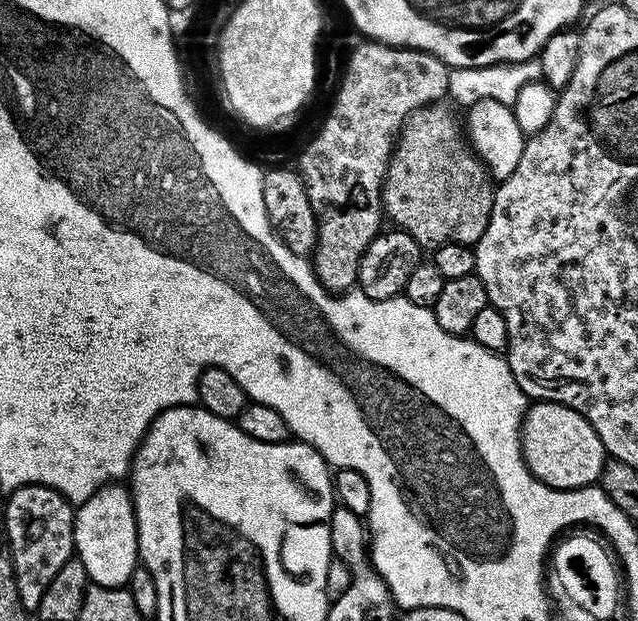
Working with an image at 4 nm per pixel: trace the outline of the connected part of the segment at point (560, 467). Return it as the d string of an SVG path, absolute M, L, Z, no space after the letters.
M535 400L528 405L527 412L521 419L521 445L523 459L531 469L533 477L554 490L580 490L583 486L596 485L603 471L605 451L597 432L593 432L589 420L585 420L577 412L573 412L573 408L562 406L559 402Z

